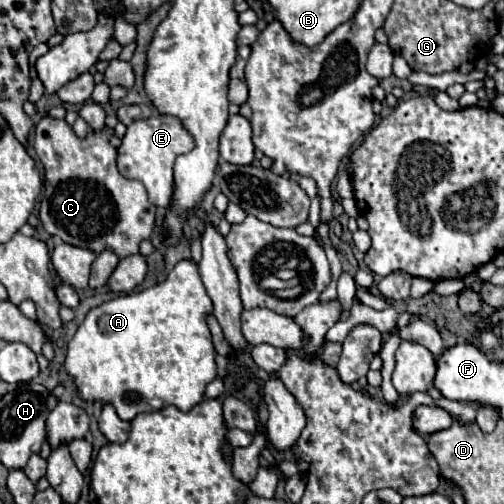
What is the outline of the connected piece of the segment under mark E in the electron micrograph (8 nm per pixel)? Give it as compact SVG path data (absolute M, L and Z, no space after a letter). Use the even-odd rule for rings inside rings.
M152 115L150 119L138 119L128 127L122 139L122 145L118 147L118 171L126 179L138 179L146 187L148 199L156 207L168 207L172 199L172 191L174 191L172 167L174 167L176 155L188 153L192 149L194 149L194 139L182 127L178 119L164 117L164 115Z

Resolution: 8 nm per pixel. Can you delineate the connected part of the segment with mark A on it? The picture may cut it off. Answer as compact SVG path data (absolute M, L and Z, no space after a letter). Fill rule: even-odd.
M182 259L166 277L166 281L154 285L154 287L148 287L144 291L138 291L138 293L132 293L132 295L122 295L122 297L116 297L112 301L106 301L94 309L90 309L90 313L86 315L84 323L78 327L74 339L70 341L70 347L68 347L68 355L66 355L66 371L76 379L76 385L78 385L78 391L80 391L80 397L86 399L86 401L98 401L102 399L104 403L112 403L118 411L118 417L124 419L124 421L132 421L138 413L148 413L148 411L158 411L166 405L176 405L180 411L190 411L194 405L198 405L202 399L204 399L204 389L210 381L216 379L216 349L212 345L212 335L210 335L210 329L208 329L208 323L206 323L206 317L212 313L212 301L210 297L206 295L206 289L200 281L200 275L198 275L198 265L194 261L186 261Z

